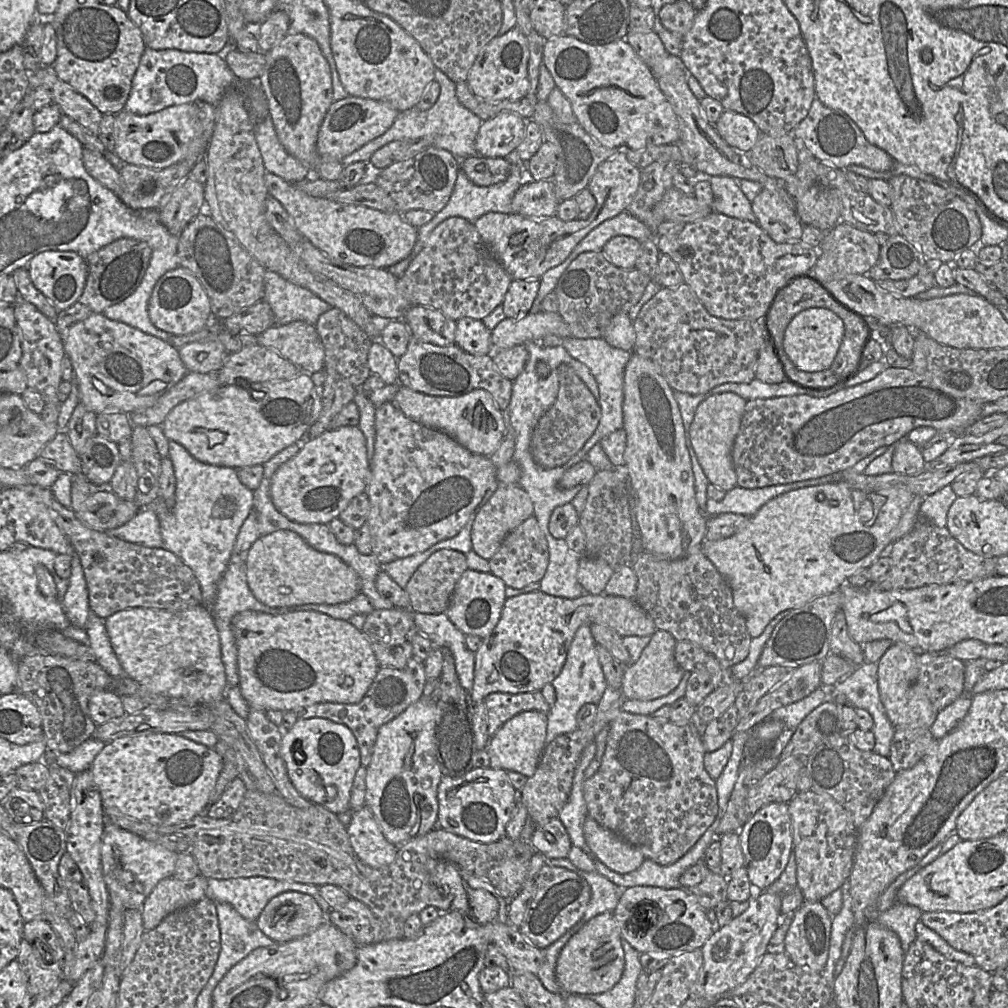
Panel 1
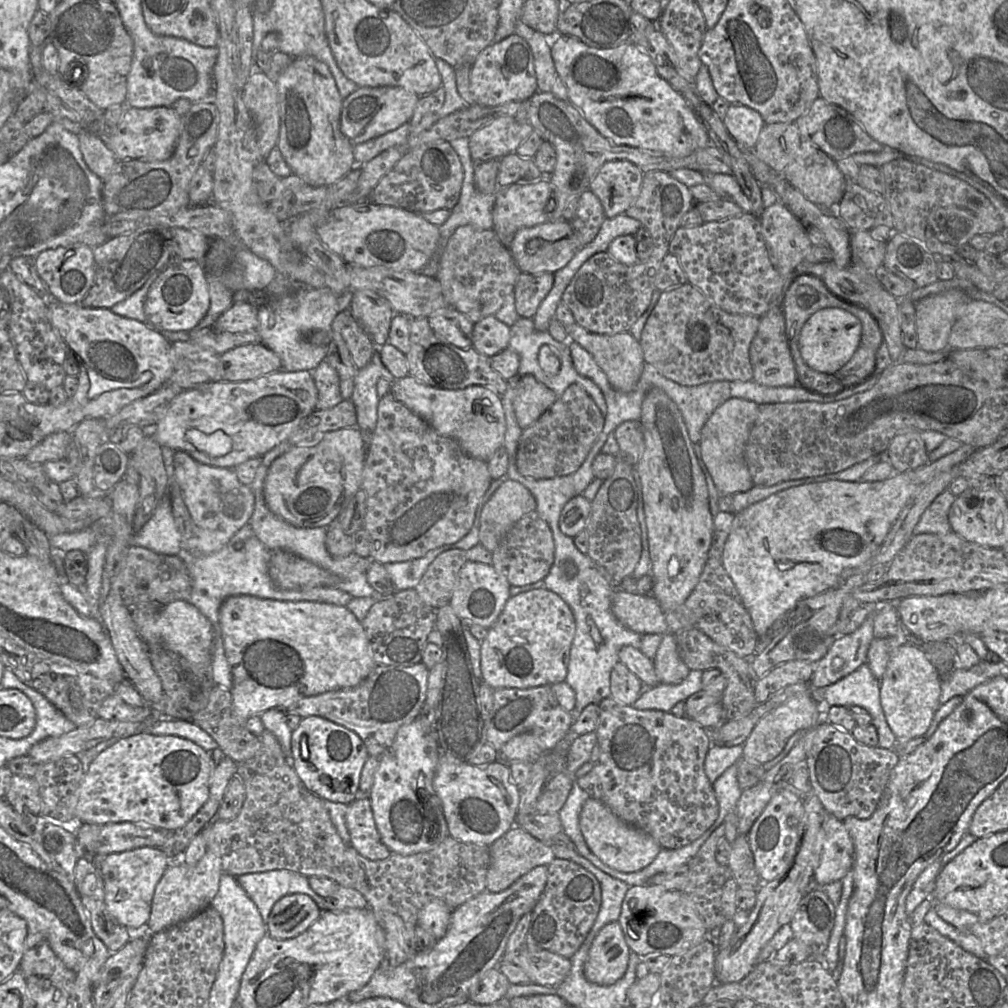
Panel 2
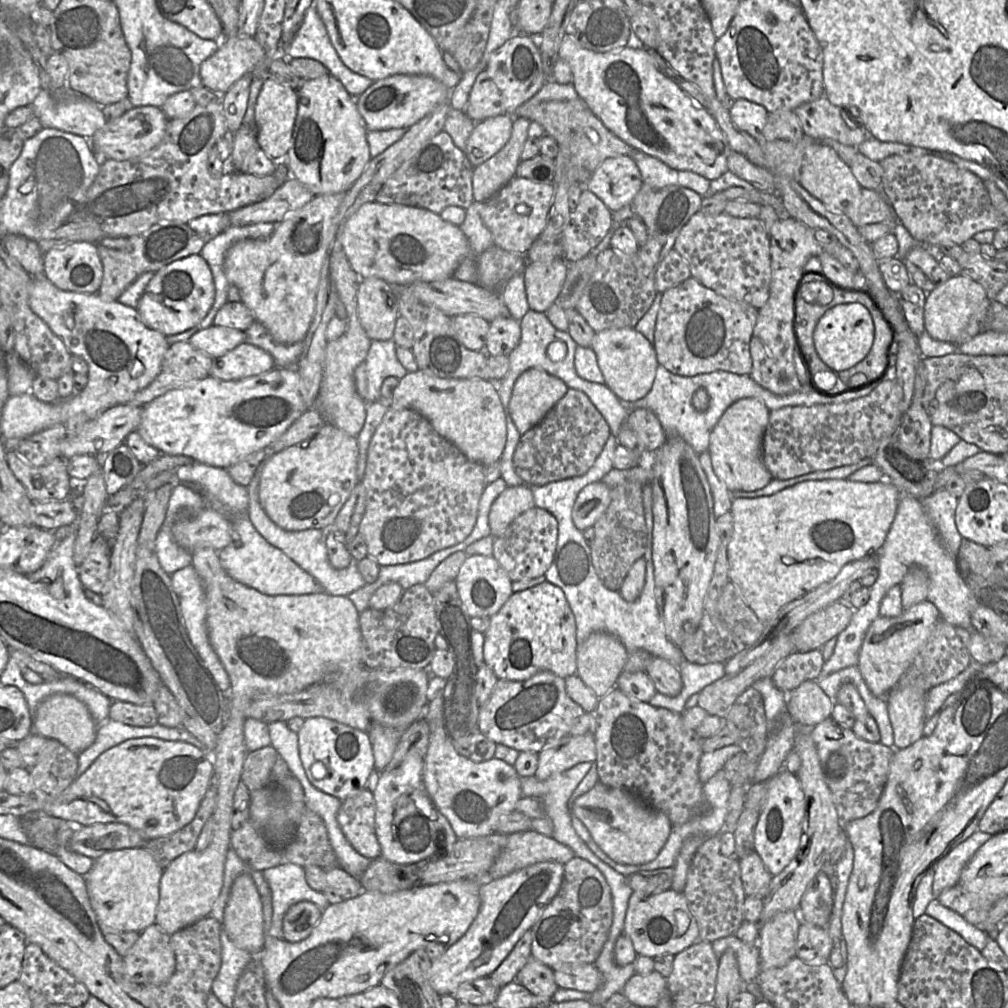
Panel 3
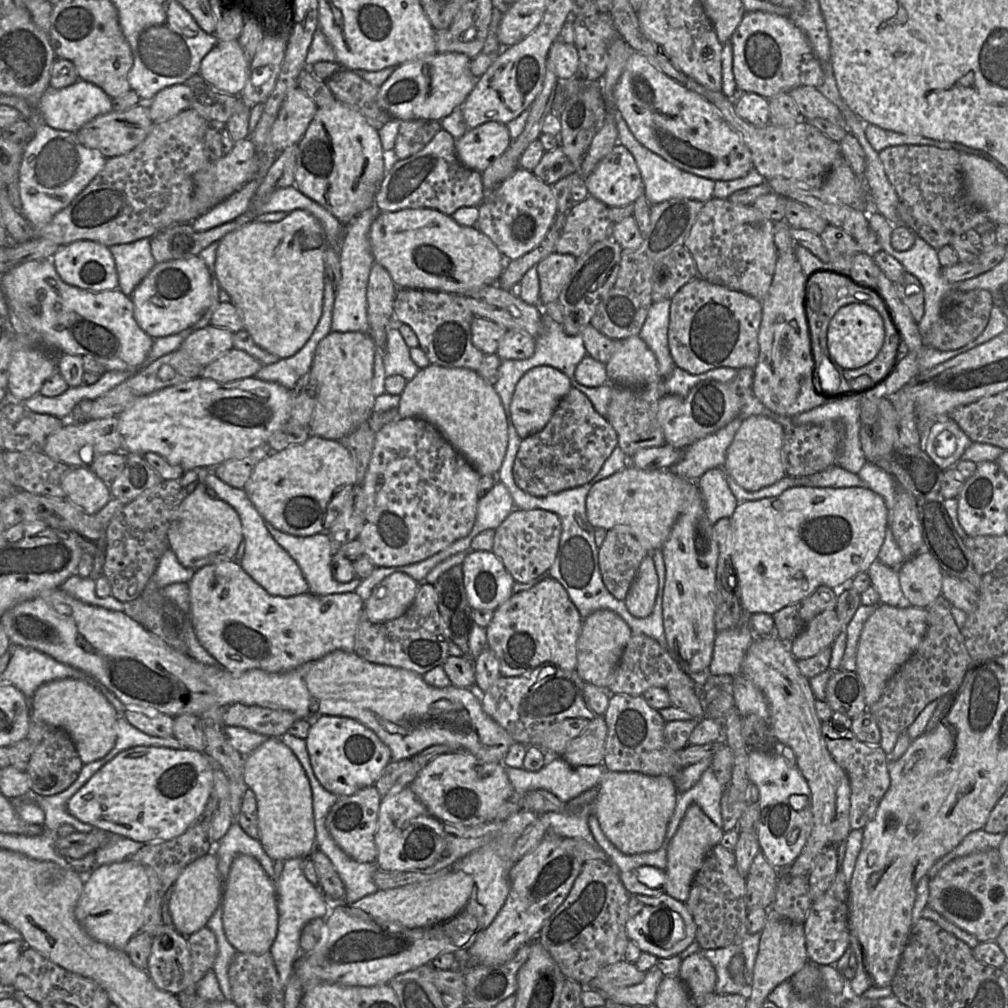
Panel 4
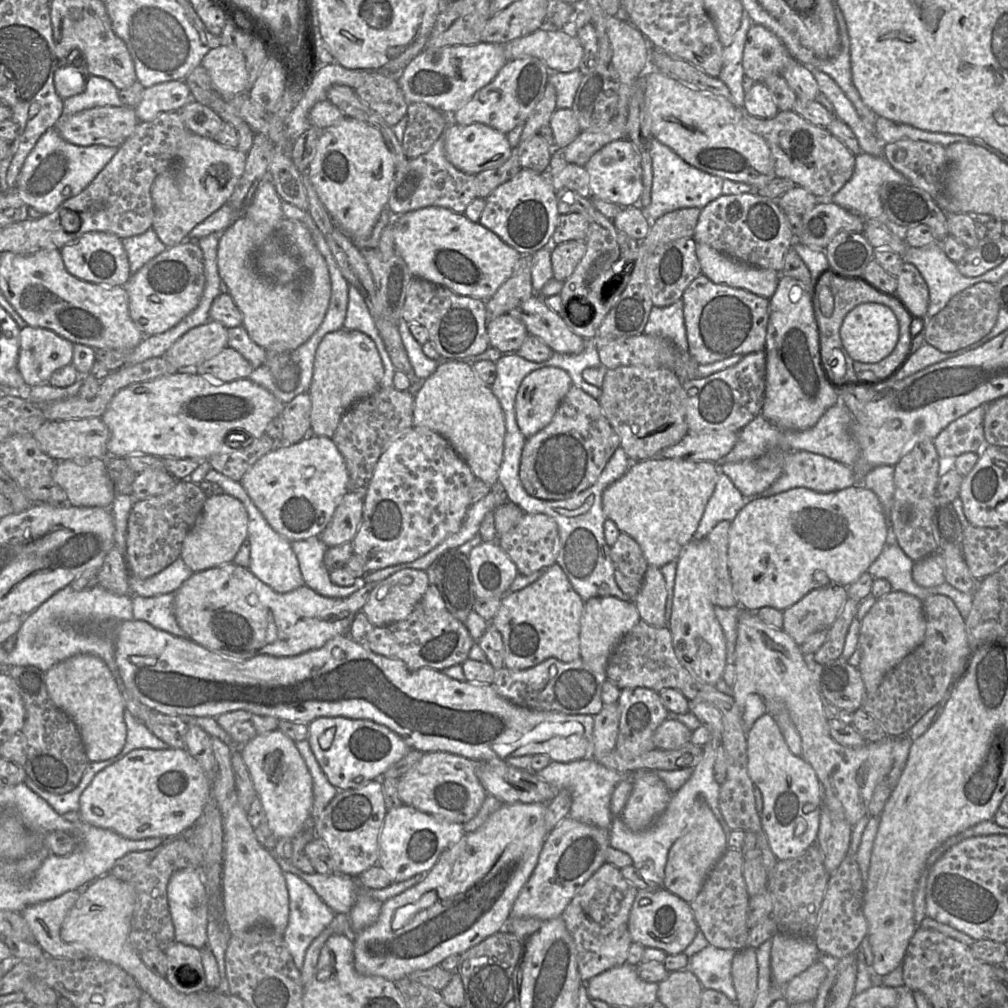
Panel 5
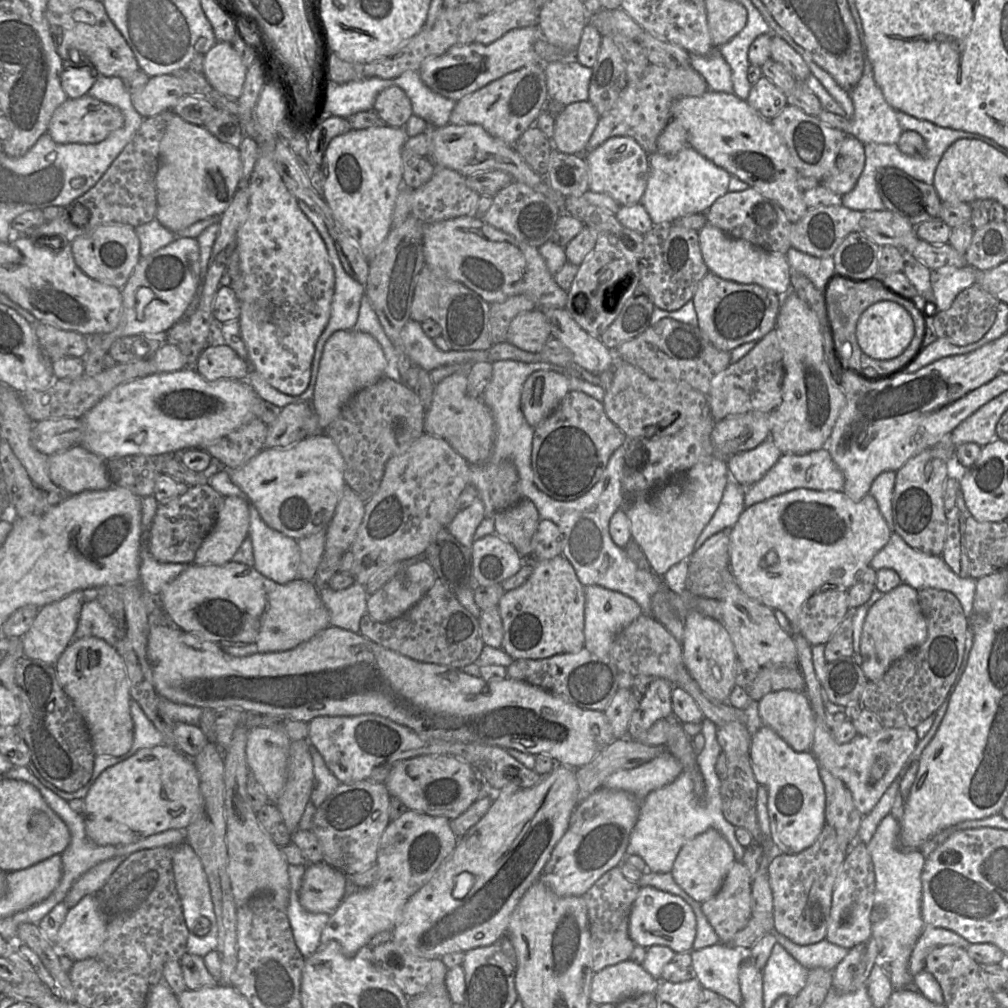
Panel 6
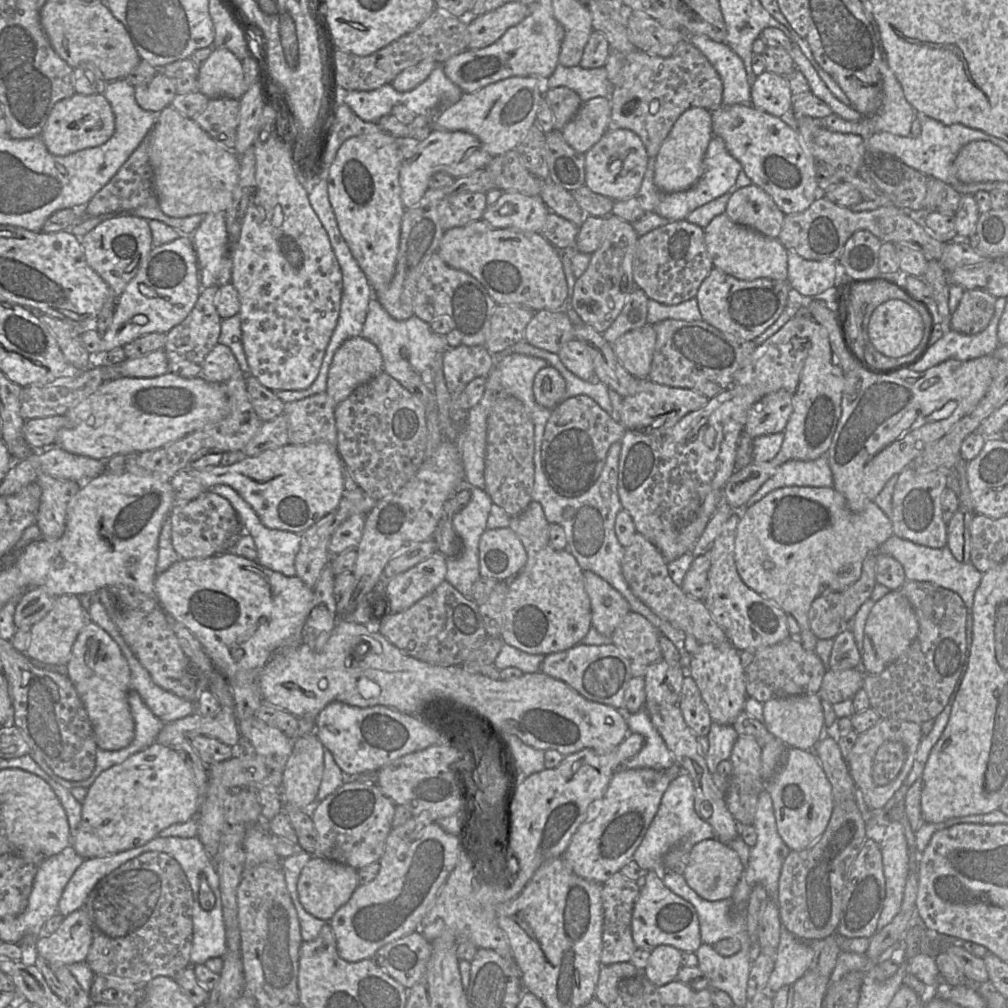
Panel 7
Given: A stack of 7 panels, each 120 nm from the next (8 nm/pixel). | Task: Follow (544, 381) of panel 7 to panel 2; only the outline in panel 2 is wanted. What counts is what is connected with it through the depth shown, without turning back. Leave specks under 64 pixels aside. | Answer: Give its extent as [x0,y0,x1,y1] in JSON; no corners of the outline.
[513,375,555,430]

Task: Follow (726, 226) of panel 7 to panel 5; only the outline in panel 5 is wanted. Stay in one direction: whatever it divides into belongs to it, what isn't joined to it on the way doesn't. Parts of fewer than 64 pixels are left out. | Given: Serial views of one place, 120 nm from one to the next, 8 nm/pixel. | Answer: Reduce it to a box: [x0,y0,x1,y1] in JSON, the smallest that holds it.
[696,243,781,299]

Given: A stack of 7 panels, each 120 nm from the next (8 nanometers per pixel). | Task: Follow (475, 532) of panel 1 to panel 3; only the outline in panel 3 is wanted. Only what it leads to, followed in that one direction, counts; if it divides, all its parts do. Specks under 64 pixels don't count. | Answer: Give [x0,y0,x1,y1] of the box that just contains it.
[488,486,534,536]

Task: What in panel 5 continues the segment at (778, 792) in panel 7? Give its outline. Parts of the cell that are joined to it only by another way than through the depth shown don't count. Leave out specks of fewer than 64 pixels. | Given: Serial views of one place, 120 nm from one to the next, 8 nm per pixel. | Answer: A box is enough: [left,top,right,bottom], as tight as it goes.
[747,713,823,860]

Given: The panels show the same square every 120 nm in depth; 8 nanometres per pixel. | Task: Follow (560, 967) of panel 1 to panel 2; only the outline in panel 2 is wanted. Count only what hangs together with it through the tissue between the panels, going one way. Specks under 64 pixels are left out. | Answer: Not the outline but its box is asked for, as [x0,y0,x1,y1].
[585,921,630,985]

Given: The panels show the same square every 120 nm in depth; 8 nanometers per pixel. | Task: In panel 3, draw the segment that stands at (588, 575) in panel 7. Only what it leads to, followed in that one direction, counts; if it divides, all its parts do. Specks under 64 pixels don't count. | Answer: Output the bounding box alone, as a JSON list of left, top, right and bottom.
[576,632,628,699]

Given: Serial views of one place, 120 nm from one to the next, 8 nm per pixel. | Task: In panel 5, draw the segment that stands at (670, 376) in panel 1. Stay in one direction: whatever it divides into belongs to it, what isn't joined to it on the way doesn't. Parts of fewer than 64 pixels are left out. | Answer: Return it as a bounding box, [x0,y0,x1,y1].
[681,274,769,365]

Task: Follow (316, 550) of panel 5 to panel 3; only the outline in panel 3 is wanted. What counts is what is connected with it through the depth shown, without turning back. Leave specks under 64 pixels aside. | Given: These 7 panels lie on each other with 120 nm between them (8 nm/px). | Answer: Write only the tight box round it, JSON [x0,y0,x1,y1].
[247,460,366,596]

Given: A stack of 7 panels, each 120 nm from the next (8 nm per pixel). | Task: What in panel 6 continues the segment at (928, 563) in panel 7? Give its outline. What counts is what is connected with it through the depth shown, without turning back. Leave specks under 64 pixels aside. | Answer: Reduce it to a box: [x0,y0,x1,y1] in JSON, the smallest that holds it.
[869,532,977,619]

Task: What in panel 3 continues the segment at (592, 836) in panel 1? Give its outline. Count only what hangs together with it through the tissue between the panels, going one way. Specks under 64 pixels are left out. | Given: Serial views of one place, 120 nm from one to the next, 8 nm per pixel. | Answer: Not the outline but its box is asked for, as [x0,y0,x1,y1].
[571,781,672,865]

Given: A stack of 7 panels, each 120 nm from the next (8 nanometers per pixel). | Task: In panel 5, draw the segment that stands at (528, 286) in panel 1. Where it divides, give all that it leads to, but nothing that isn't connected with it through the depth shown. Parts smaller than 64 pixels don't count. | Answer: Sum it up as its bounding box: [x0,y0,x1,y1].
[551,240,586,281]

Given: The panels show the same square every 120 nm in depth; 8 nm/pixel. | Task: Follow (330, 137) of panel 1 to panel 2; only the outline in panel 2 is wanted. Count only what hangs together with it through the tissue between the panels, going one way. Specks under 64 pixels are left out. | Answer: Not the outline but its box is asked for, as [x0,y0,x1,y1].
[340,87,419,146]

